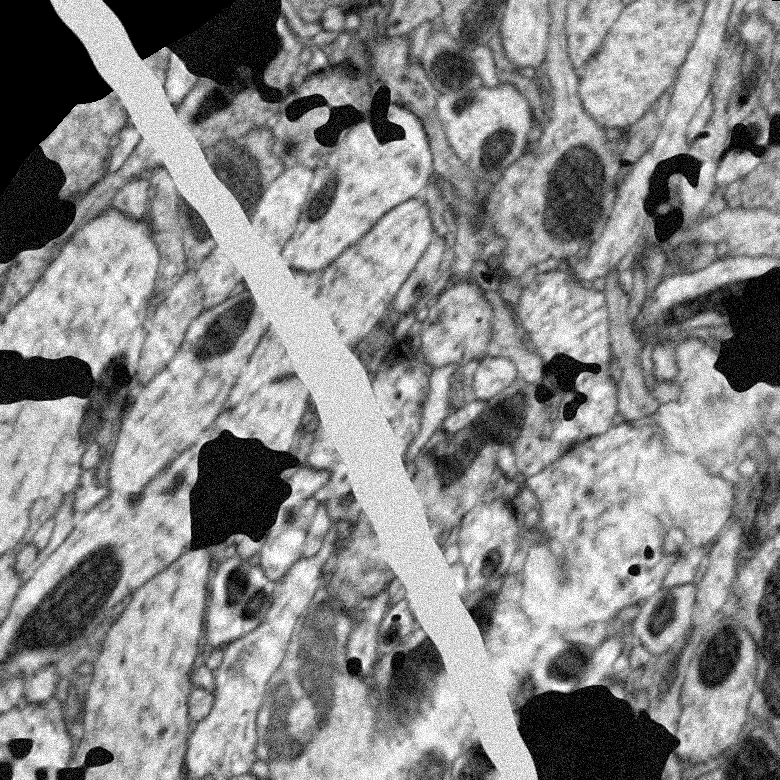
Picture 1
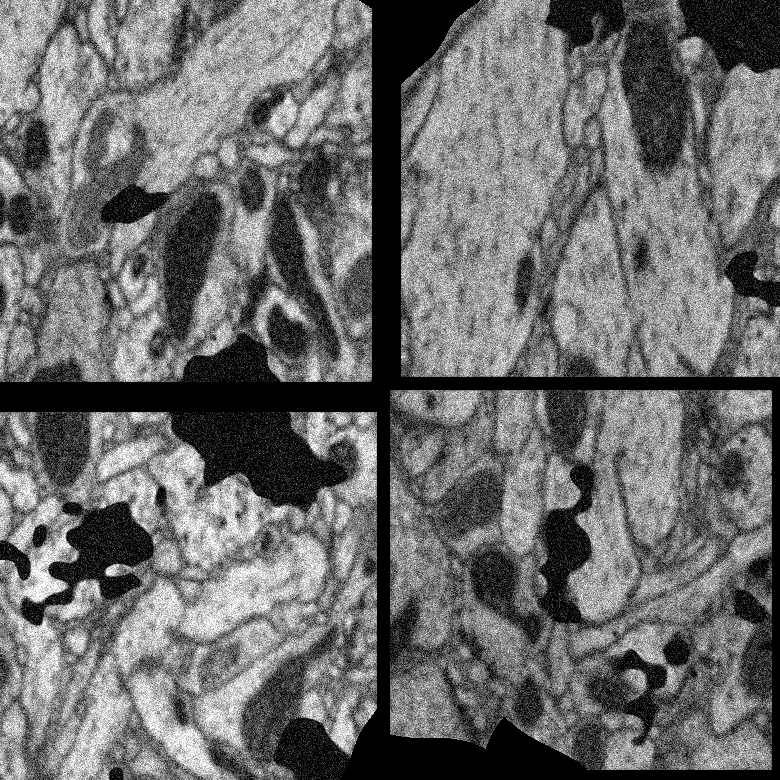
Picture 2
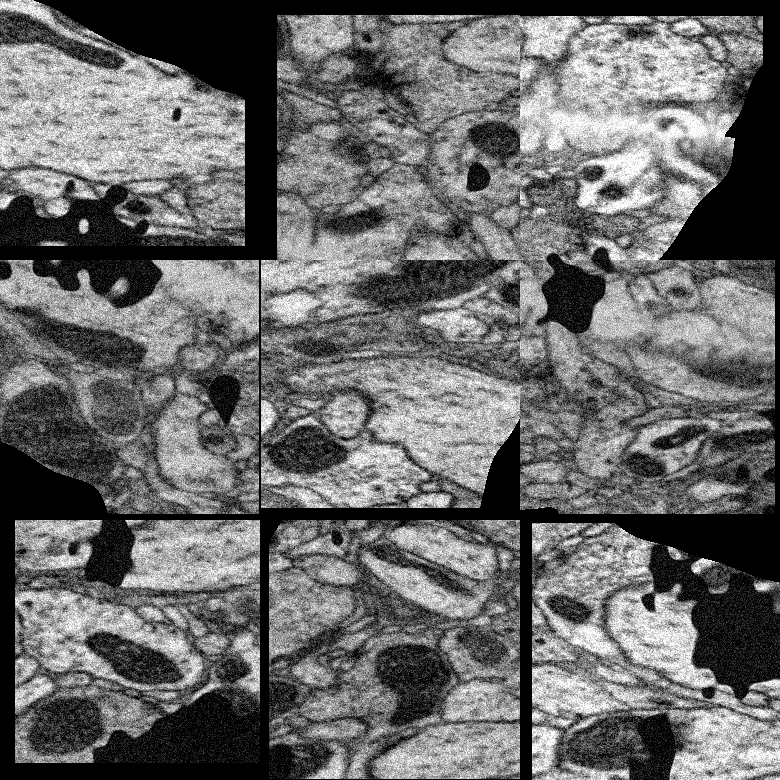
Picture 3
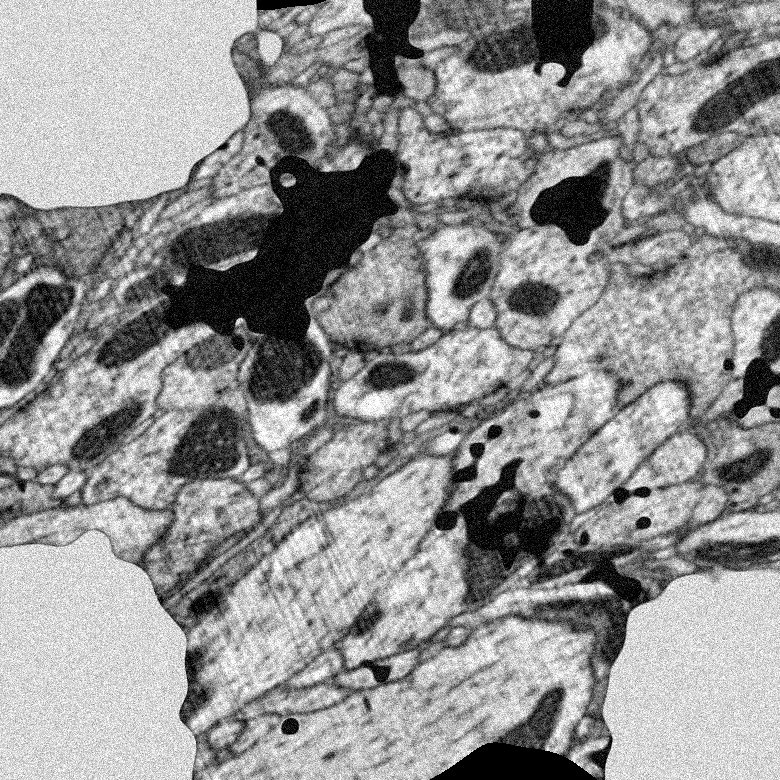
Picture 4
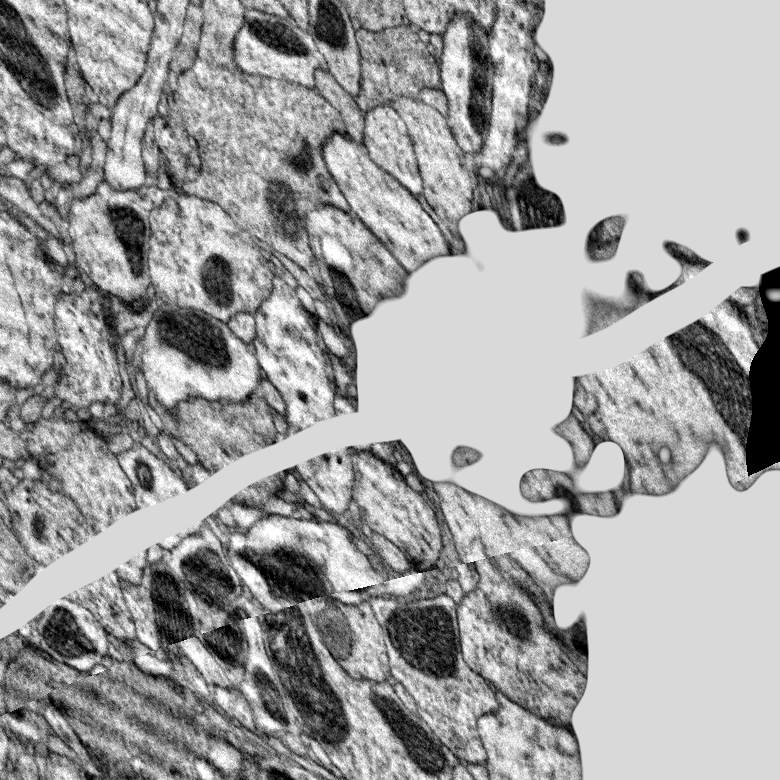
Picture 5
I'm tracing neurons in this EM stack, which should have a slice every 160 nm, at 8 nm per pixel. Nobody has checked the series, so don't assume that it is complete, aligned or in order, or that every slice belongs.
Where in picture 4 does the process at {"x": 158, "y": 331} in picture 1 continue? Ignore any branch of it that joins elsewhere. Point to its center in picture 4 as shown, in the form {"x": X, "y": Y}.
{"x": 666, "y": 510}

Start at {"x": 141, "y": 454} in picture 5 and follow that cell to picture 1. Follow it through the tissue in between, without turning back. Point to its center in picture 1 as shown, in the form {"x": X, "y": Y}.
{"x": 486, "y": 538}

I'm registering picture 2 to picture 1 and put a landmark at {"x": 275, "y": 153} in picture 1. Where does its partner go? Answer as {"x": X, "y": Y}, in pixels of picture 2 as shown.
{"x": 482, "y": 543}

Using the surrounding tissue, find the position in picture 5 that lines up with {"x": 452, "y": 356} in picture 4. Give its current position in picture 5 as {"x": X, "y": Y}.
{"x": 291, "y": 371}

